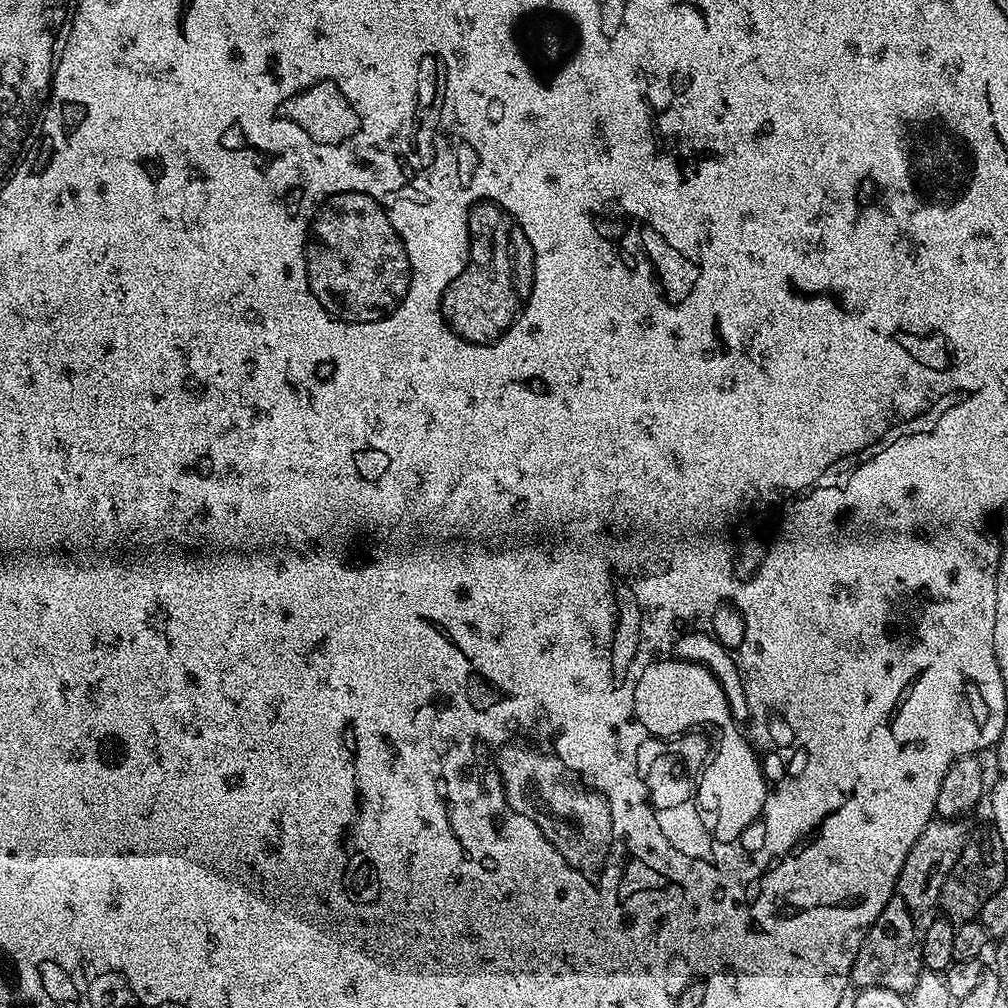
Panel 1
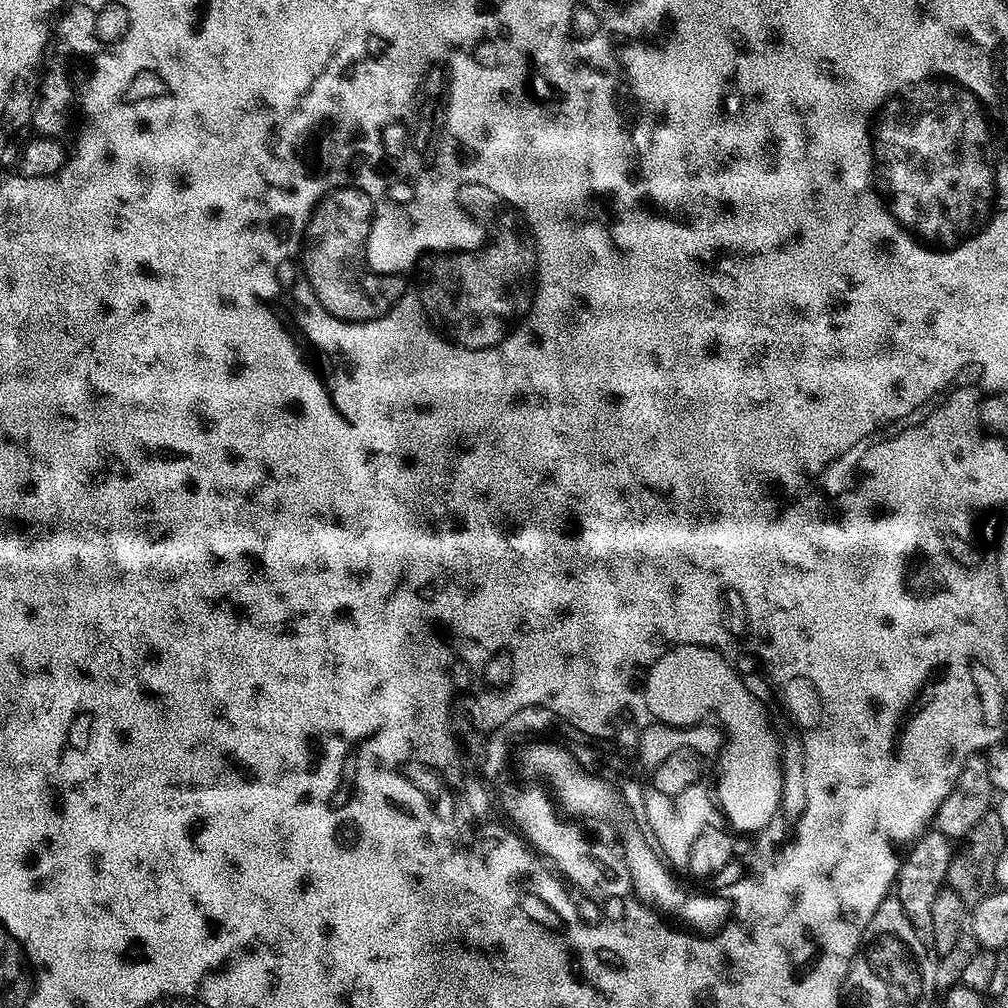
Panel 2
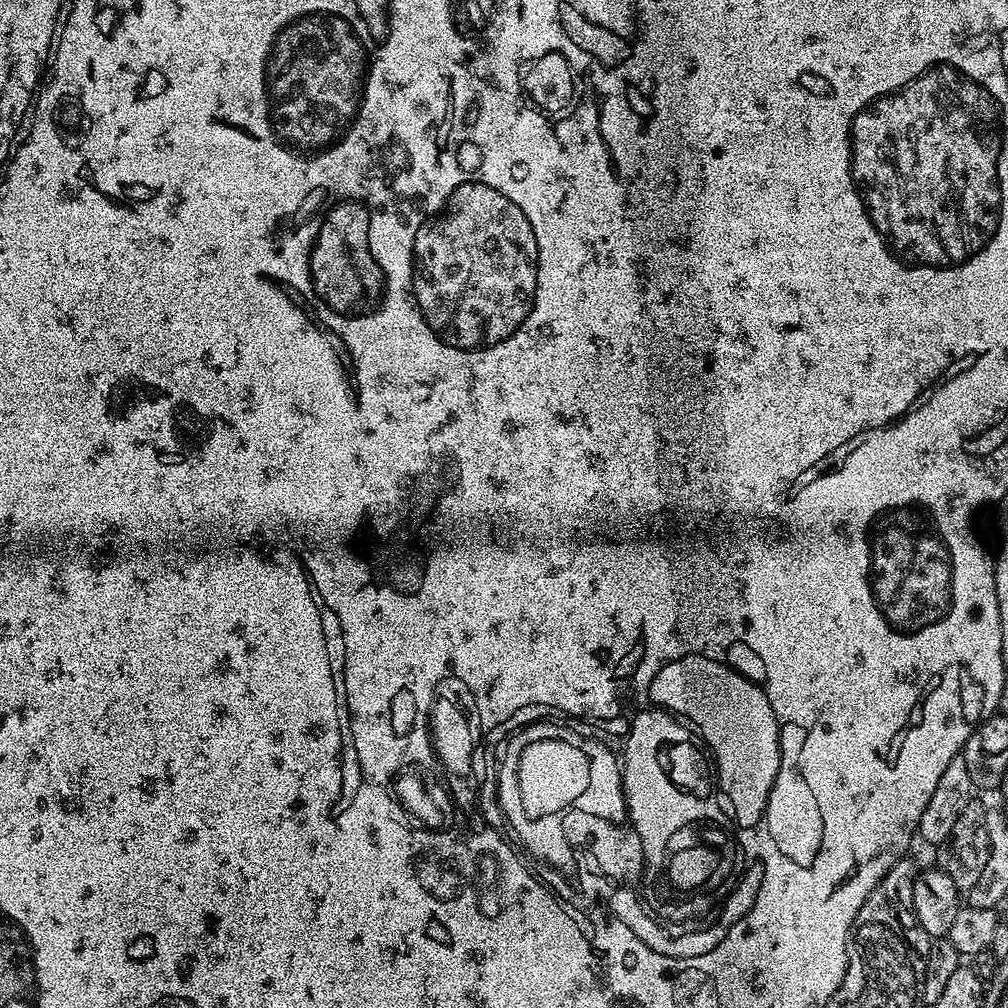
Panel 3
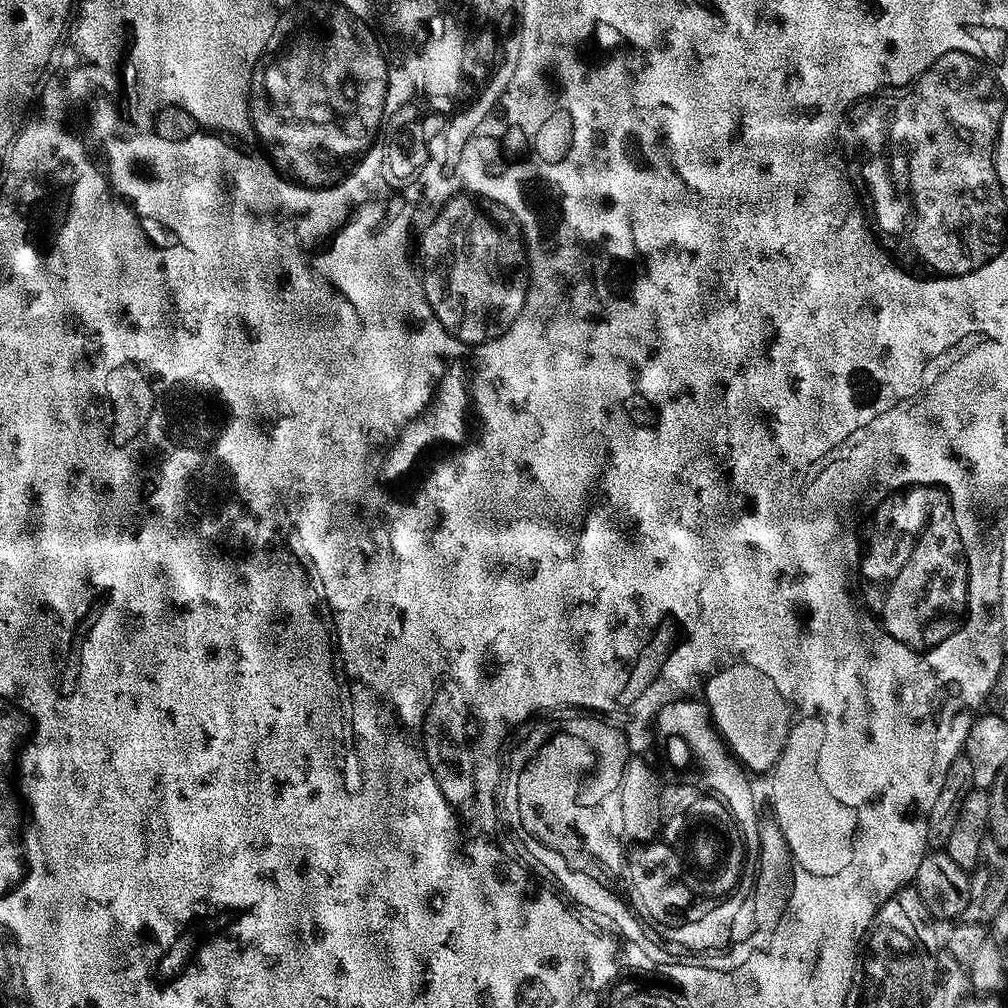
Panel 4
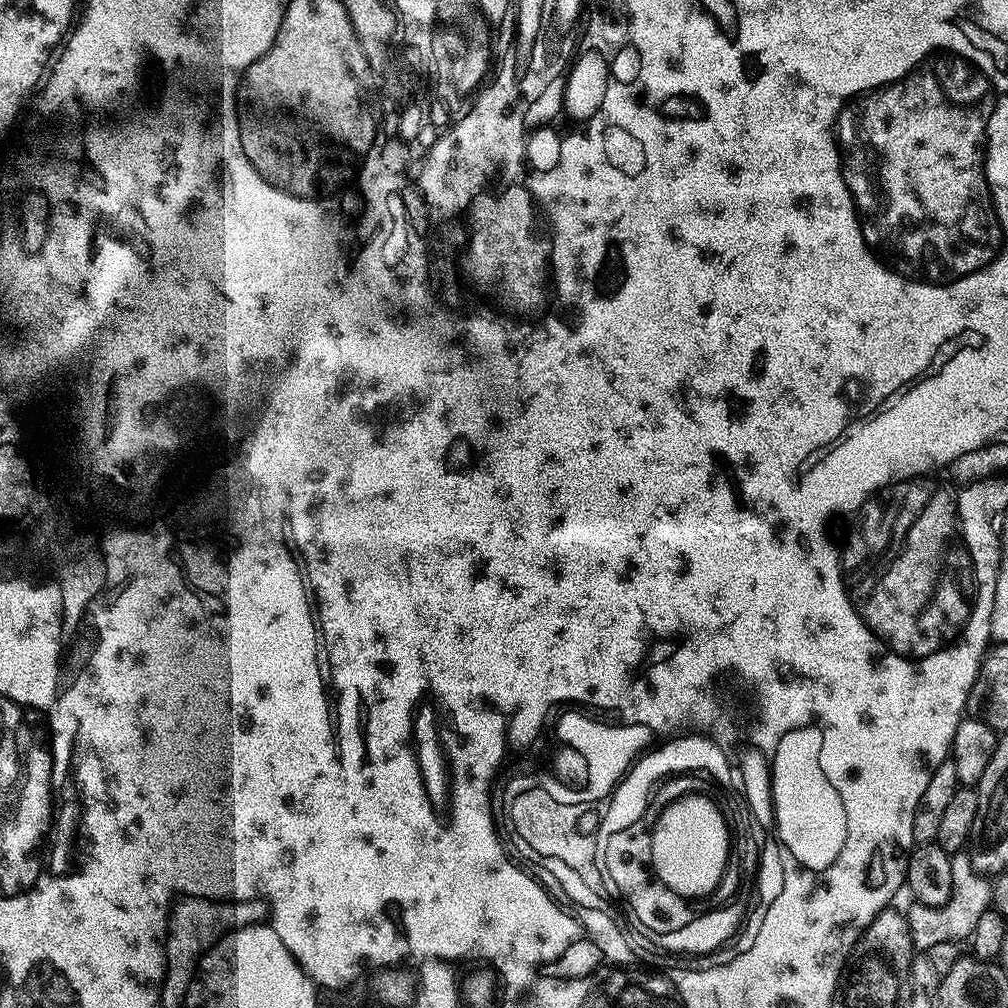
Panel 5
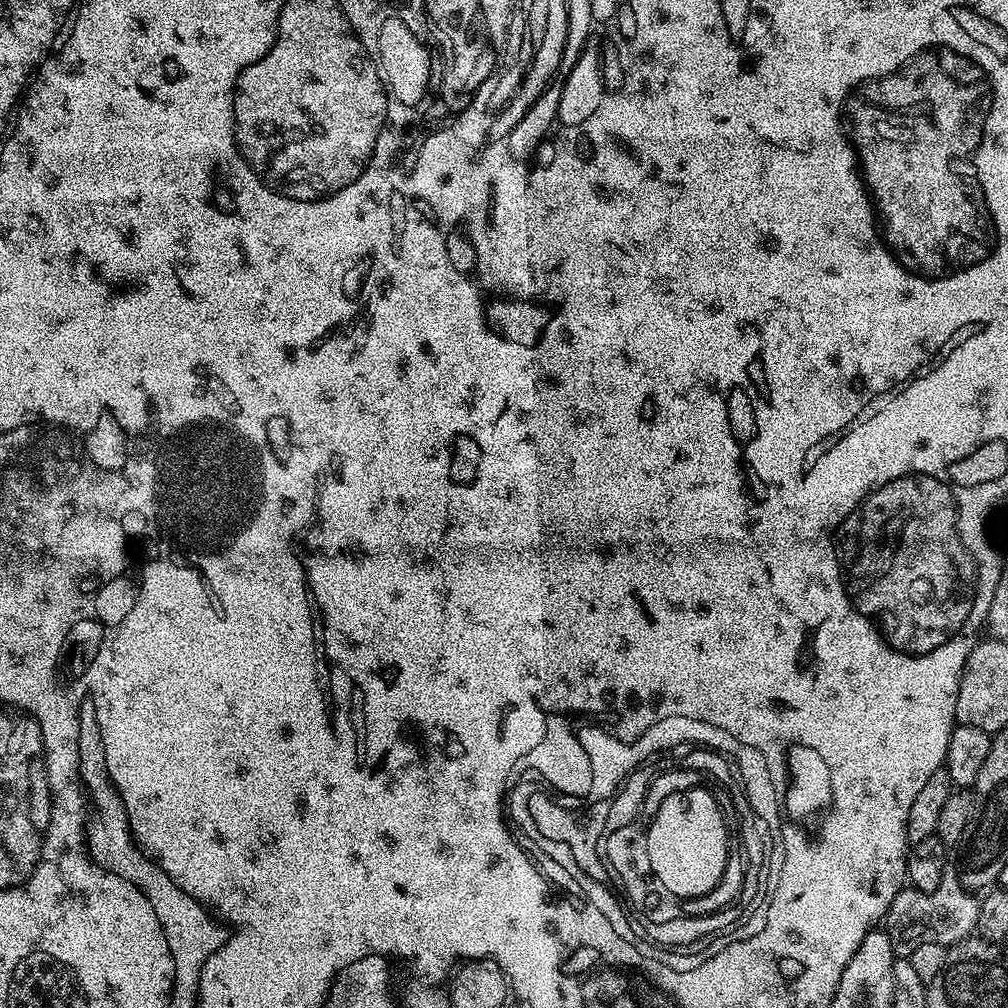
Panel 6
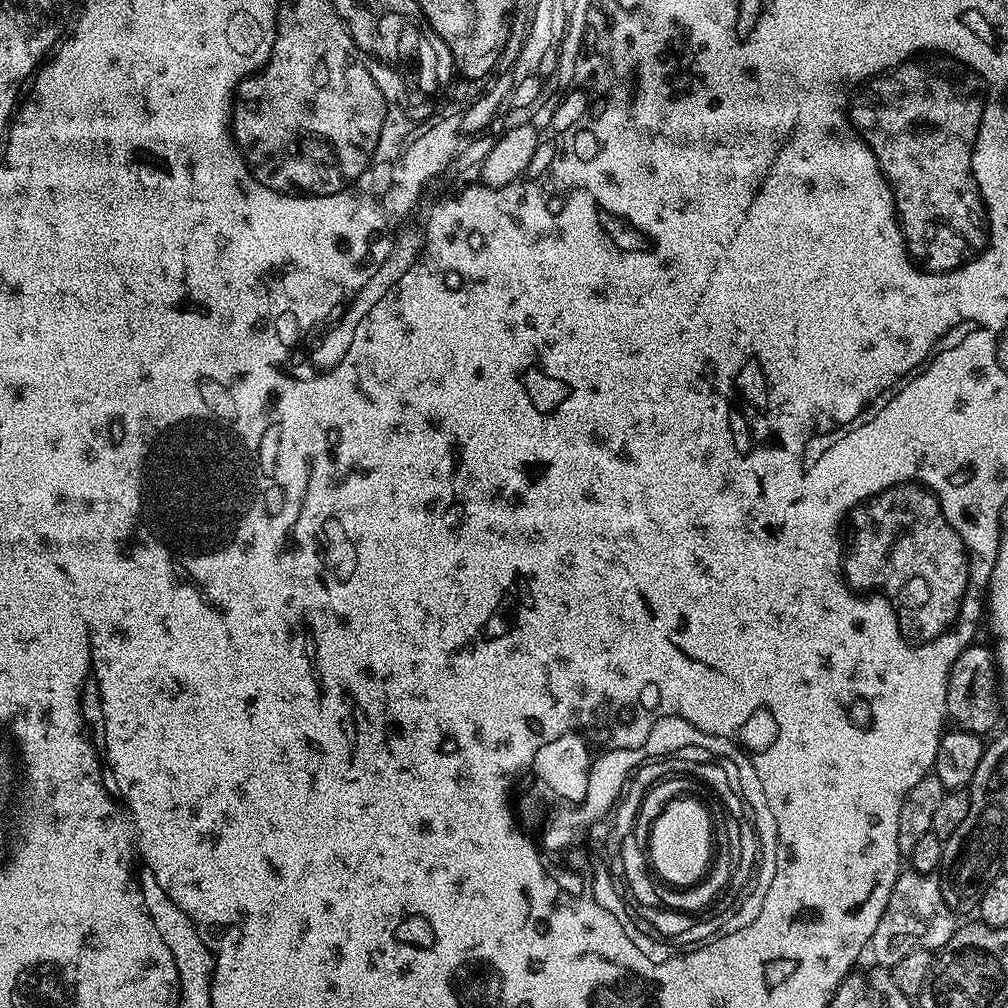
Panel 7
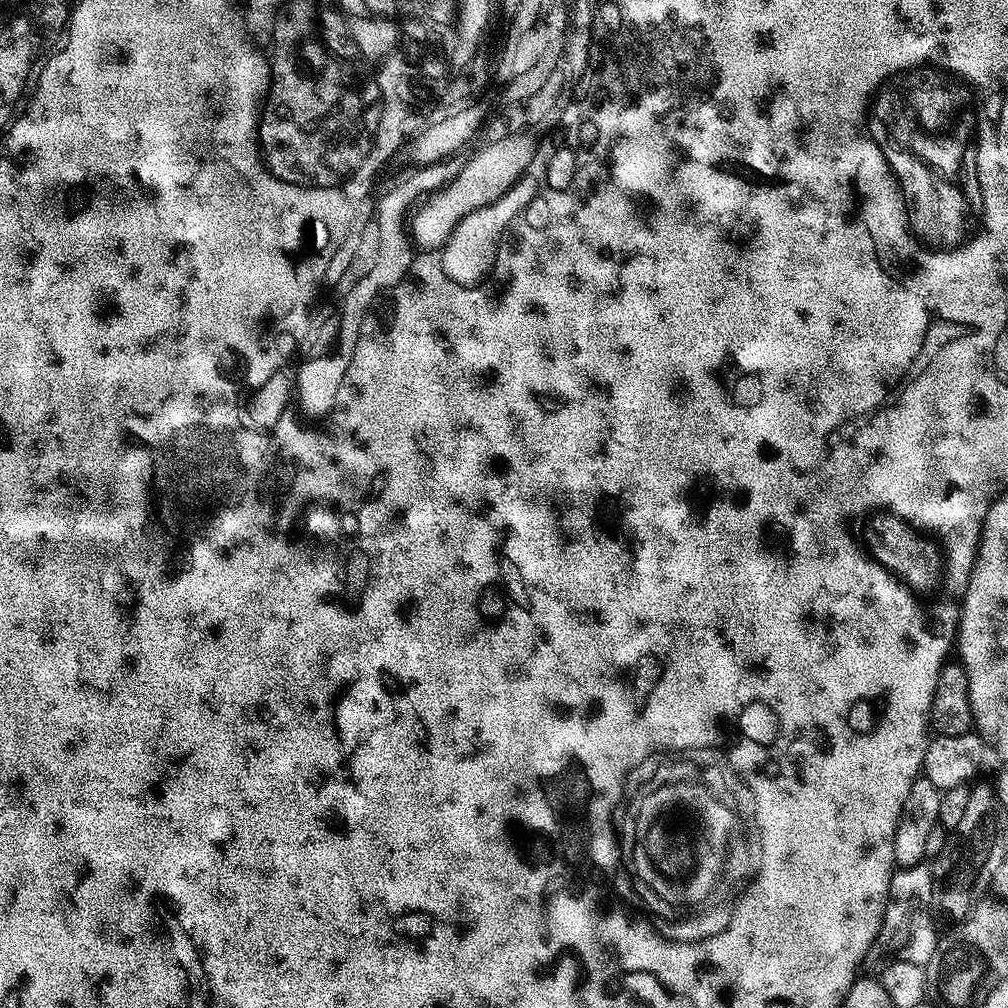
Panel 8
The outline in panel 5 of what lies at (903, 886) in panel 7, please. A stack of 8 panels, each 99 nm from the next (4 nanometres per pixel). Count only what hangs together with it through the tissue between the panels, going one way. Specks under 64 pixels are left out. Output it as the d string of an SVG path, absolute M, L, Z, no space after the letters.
M961 850L952 856L952 873L954 874L954 886L950 898L944 905L940 908L931 908L925 904L913 903L911 905L912 909L907 909L908 928L912 931L912 942L917 949L933 948L938 946L938 942L967 941L971 937L974 926L978 926L978 918L982 918L982 914L989 911L992 903L992 886L989 877L972 865L972 857L967 851Z

